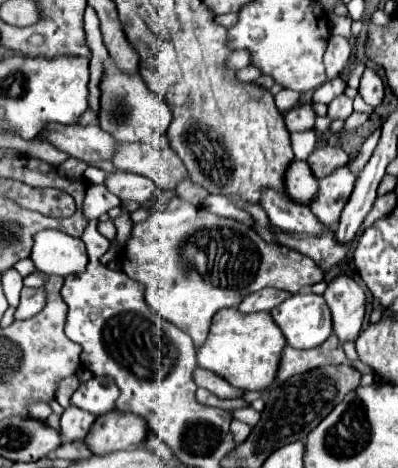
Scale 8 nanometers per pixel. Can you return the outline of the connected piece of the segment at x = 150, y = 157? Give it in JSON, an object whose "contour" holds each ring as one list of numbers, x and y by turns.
{"contour":[[121,142,121,152,113,156,113,164,119,170,137,172,153,180,157,186,155,194,176,189,178,183,189,176,179,156,171,148,157,150,149,144]]}

